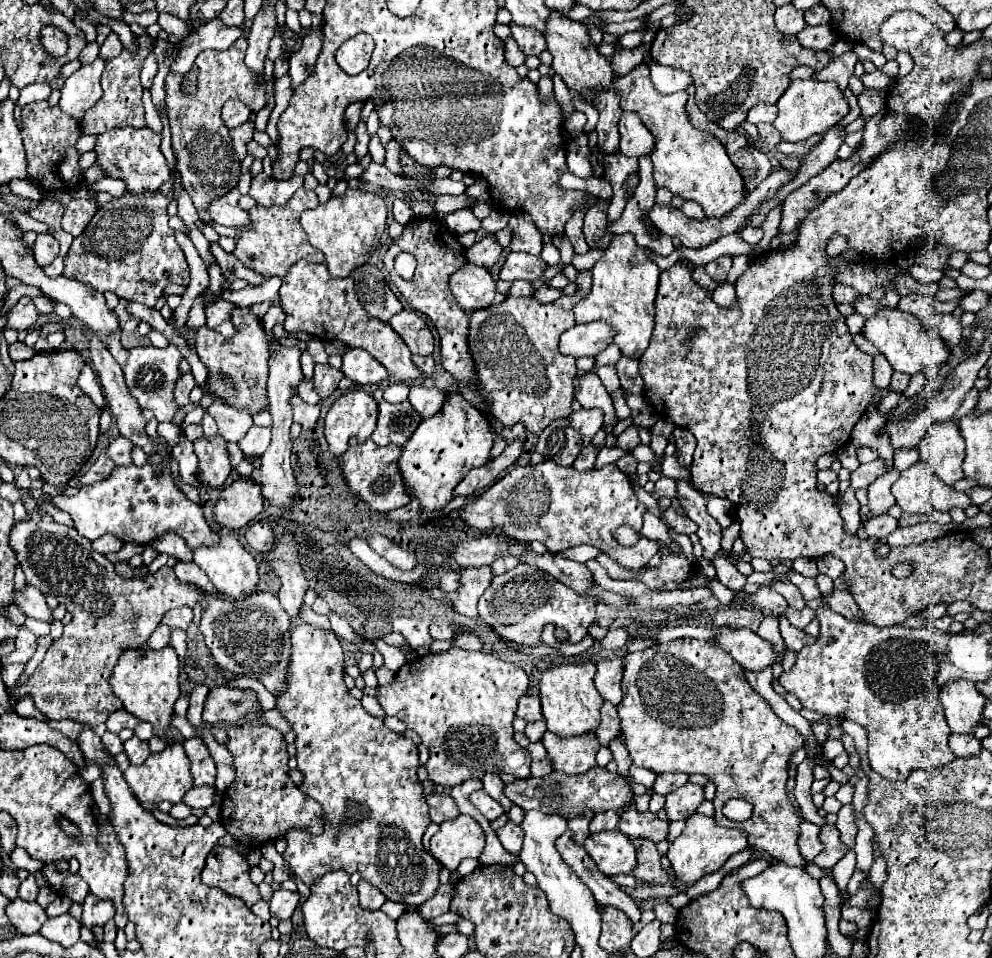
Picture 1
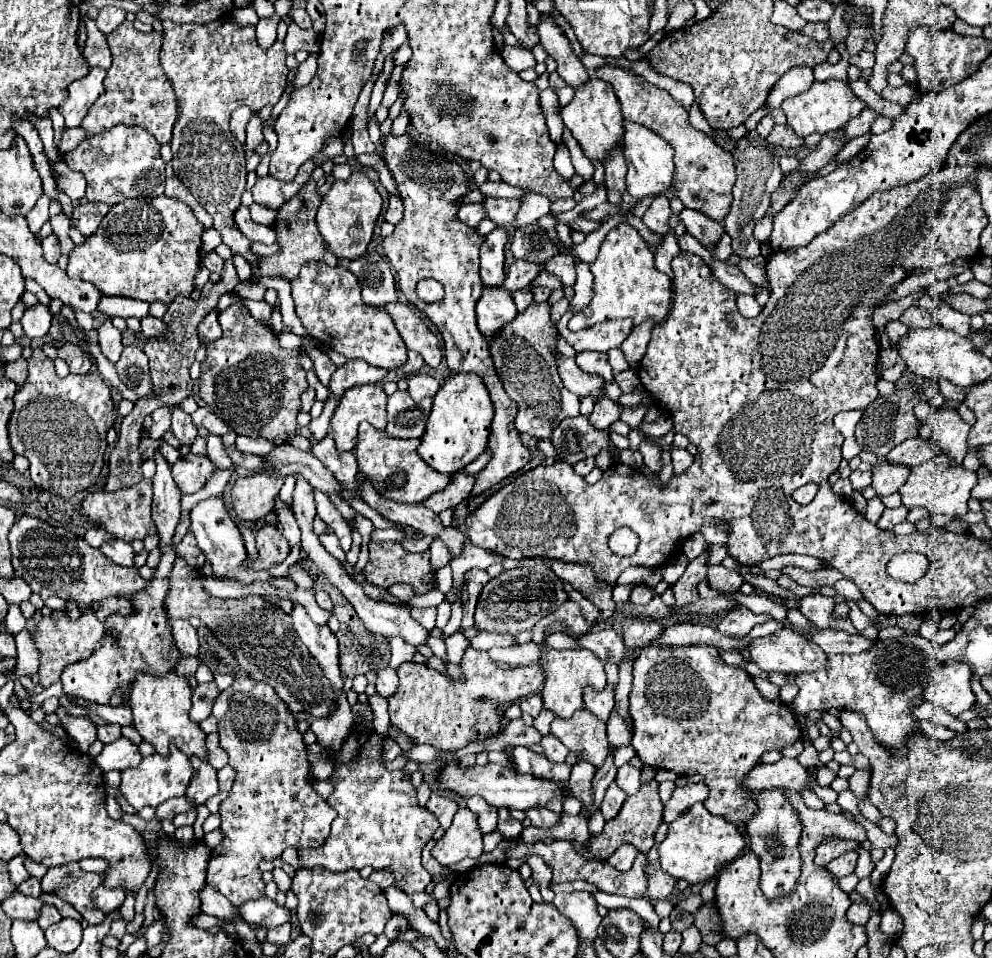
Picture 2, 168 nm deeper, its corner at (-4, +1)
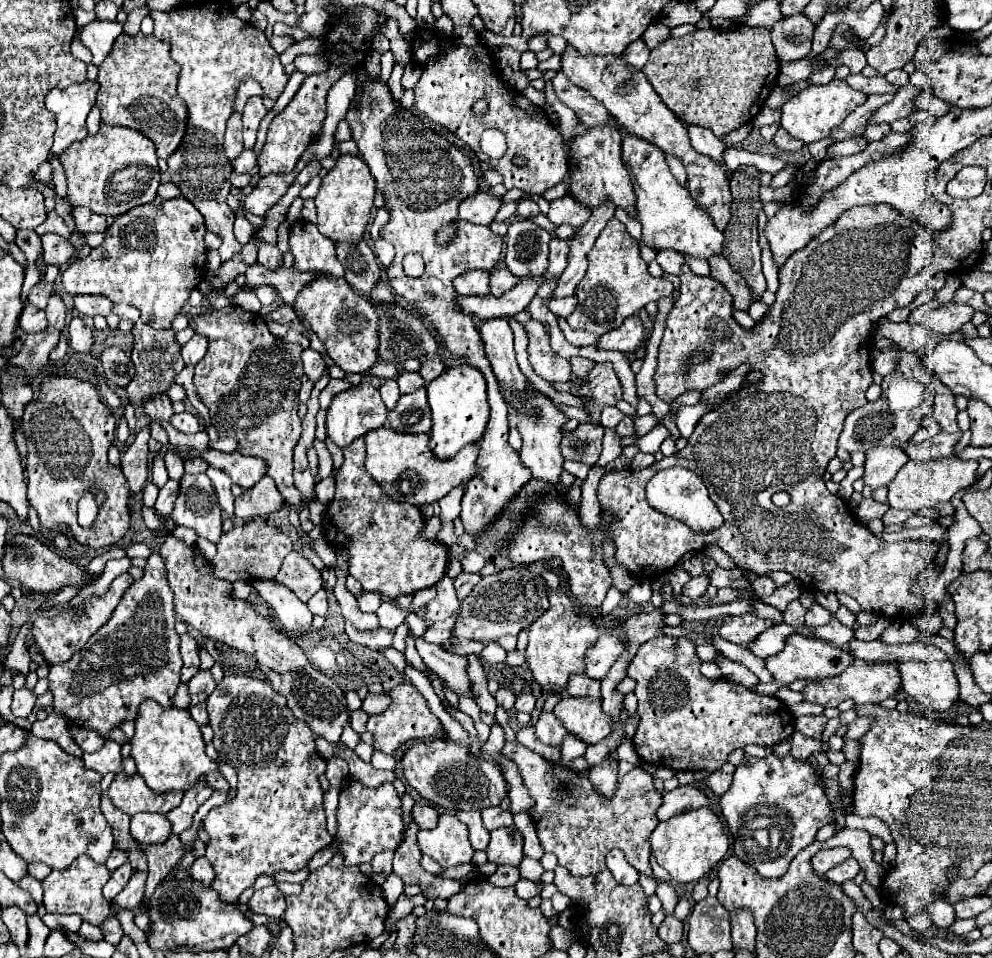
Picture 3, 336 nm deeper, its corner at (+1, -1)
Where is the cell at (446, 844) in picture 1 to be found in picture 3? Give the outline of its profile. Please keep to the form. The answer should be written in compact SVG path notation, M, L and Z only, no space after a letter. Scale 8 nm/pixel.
M443 813L433 831L419 831L417 841L421 851L445 869L459 863L469 863L473 857L467 825L463 825L455 815Z

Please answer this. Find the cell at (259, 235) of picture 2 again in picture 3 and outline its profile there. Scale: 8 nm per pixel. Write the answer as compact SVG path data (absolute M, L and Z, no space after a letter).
M253 235L249 243L253 243L257 247L257 261L261 265L267 265L267 269L281 267L281 251L275 245L271 245L267 241L261 241L257 235Z

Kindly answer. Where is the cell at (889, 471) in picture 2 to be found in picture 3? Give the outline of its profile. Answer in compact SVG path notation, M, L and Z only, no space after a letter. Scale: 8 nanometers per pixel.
M879 447L879 449L869 449L867 453L867 461L865 461L865 485L879 489L879 487L887 487L897 471L909 461L909 457L905 455L903 449L899 447Z

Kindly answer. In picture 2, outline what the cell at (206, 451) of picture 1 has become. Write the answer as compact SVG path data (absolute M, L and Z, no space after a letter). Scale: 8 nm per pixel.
M189 452L172 465L172 479L176 479L176 487L180 487L182 495L188 495L202 489L206 479L214 471L216 469L208 456L194 455Z

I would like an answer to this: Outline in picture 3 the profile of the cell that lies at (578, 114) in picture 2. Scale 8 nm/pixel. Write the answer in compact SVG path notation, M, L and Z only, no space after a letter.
M599 125L589 127L581 135L577 135L571 143L571 157L575 163L571 181L567 191L583 205L597 207L605 199L611 199L617 207L627 209L631 215L635 215L635 195L631 193L631 177L627 167L621 159L621 133L617 127L611 125Z

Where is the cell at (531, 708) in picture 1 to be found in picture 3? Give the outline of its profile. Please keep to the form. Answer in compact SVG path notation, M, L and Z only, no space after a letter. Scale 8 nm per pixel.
M529 691L521 693L521 695L517 697L517 701L515 701L515 711L531 713L533 709L535 709L535 695L533 695L533 693L529 693Z

